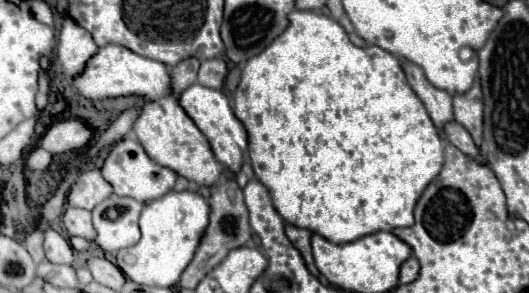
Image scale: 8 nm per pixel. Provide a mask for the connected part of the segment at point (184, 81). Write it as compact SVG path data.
M196 57L180 61L176 67L170 69L170 91L172 95L180 95L186 87L196 83L196 73L198 73L200 61Z

